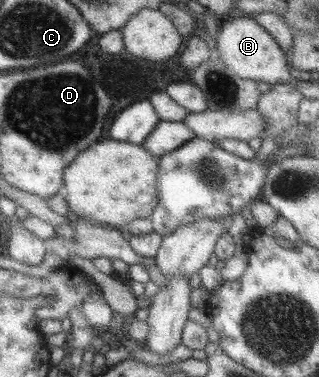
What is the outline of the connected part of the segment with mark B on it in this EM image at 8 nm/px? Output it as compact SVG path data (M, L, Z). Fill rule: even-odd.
M241 17L232 22L220 21L216 41L212 41L214 54L225 62L237 76L241 78L267 82L275 85L295 80L289 72L291 66L288 54L281 51L277 41L254 18Z

